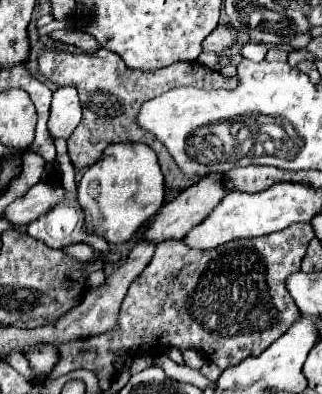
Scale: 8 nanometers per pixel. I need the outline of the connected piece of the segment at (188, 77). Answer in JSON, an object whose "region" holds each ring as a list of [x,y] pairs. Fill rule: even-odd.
{"region":[[[46,47],[38,53],[38,71],[42,77],[46,77],[54,85],[72,85],[76,87],[80,101],[82,101],[82,111],[84,117],[76,131],[68,139],[68,155],[74,167],[88,167],[92,165],[106,145],[120,143],[120,141],[140,141],[152,147],[160,159],[162,173],[166,177],[166,185],[174,191],[186,189],[186,185],[194,181],[186,181],[182,173],[178,173],[178,167],[174,165],[170,153],[166,153],[166,147],[148,131],[136,125],[134,117],[140,109],[140,105],[152,97],[158,97],[170,89],[182,87],[182,85],[194,85],[202,89],[234,89],[238,85],[236,77],[224,77],[222,73],[194,61],[194,63],[174,63],[162,69],[154,71],[142,71],[142,69],[130,69],[118,53],[108,51],[108,49],[98,49],[94,53],[68,53],[60,49]]]}

